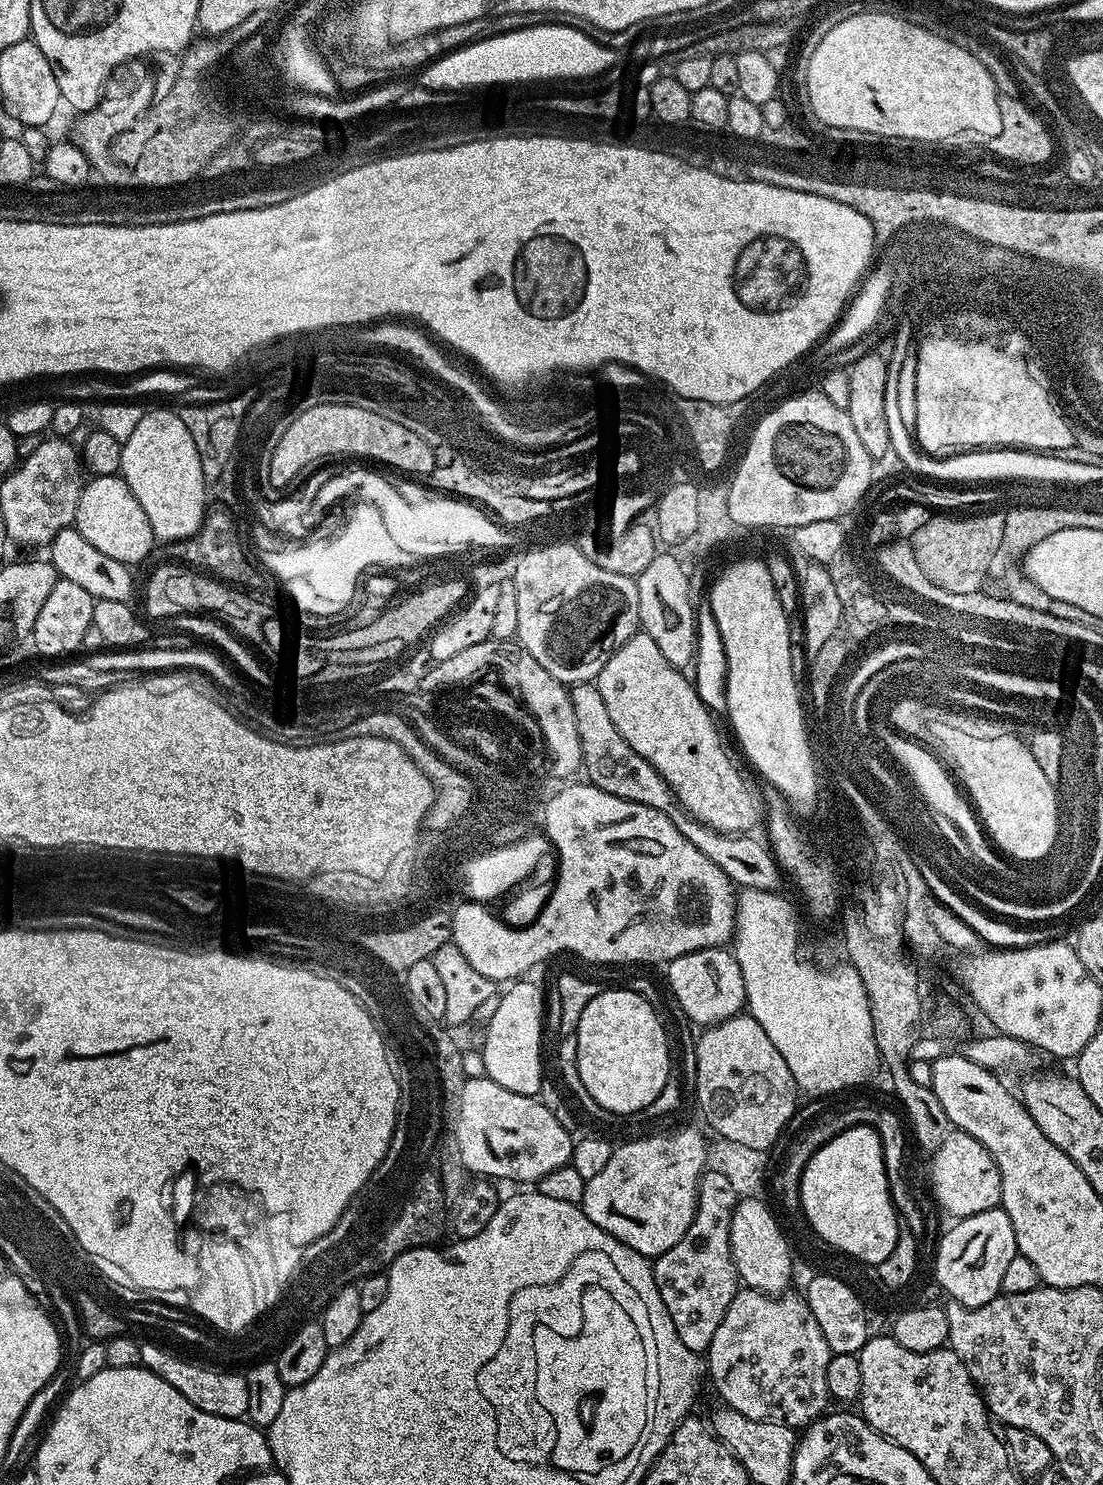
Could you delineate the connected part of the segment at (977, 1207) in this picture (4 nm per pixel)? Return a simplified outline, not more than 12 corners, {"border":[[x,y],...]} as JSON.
{"border":[[969,1132],[932,1158],[932,1192],[952,1218],[1000,1204],[1000,1171]]}

